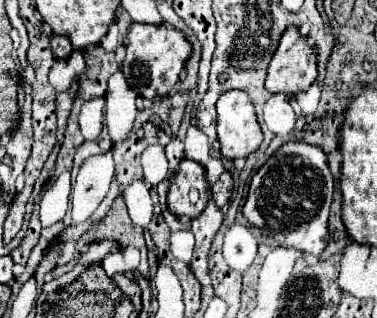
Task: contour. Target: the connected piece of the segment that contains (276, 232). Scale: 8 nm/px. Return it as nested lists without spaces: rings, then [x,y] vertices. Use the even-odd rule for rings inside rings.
[[[290,141],[284,143],[252,177],[242,213],[250,225],[258,227],[260,231],[268,231],[268,235],[280,247],[318,257],[324,251],[324,239],[330,235],[328,213],[332,191],[334,177],[322,149],[302,141]]]

